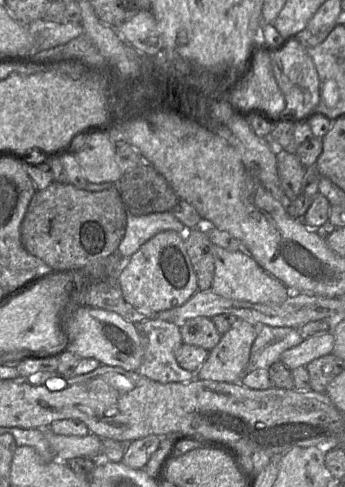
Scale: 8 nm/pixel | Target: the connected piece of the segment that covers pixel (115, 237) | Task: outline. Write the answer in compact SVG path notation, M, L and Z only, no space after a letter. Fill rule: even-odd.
M53 181L47 188L36 191L33 195L21 223L20 235L24 248L39 258L47 266L47 271L61 273L113 261L125 230L126 207L117 184L107 190L91 192L69 183Z

